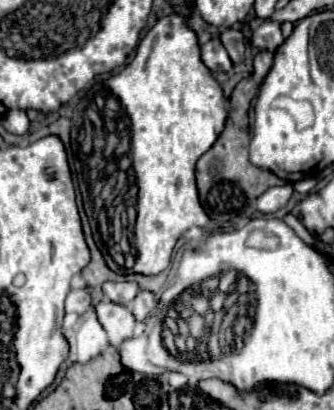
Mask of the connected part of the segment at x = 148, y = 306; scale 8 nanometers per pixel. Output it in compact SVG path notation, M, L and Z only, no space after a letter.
M140 290L136 294L136 298L128 304L128 308L136 316L136 320L144 320L154 306L156 306L156 298L154 298L154 294L150 290Z

